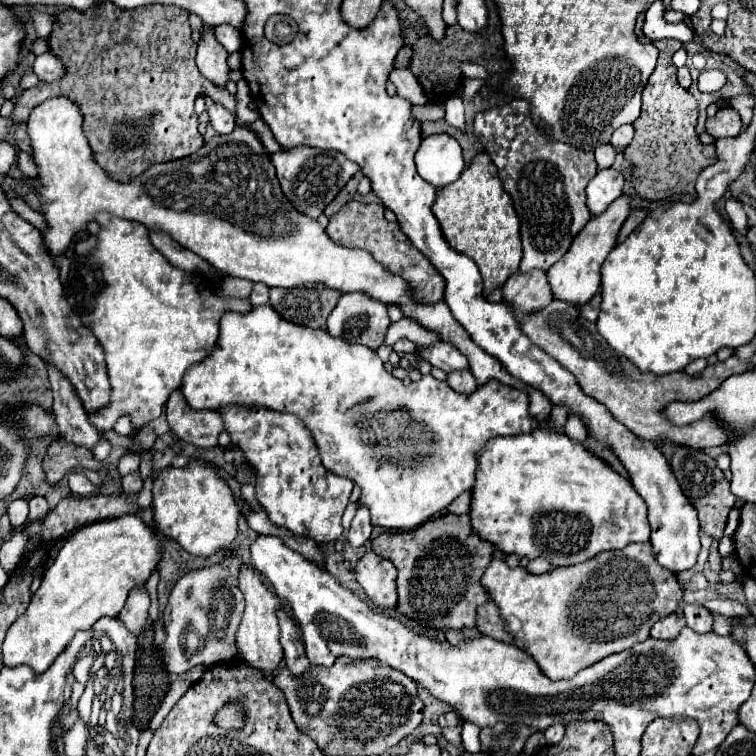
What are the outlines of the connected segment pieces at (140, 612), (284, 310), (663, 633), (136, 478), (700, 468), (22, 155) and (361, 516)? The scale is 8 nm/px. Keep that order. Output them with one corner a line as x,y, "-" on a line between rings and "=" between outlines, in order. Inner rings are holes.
136,588
136,592
132,592
132,596
128,596
118,618
130,634
138,636
144,630
144,626
148,622
148,606
150,606
150,598
144,588
=
310,284
304,288
298,288
296,292
292,290
282,290
282,288
270,288
270,306
288,322
300,324
300,326
310,326
310,328
326,328
326,318
334,310
336,302
340,298
340,292
332,292
330,288
322,288
322,284
=
672,612
668,614
666,618
658,620
652,630
650,630
650,636
652,638
662,638
662,640
672,640
674,636
680,634
680,630
686,626
686,618
678,612
=
132,472
132,474
126,474
120,478
120,484
122,484
122,490
124,492
138,492
142,488
142,476
140,472
=
678,448
674,458
672,458
672,470
680,482
680,488
684,492
684,496
690,500
690,504
698,510
698,520
700,520
700,528
720,540
724,536
724,526
728,520
728,512
734,508
736,504
736,496
732,496
730,492
730,484
724,478
722,470
716,466
714,458
706,456
702,450
690,450
690,448
=
20,151
18,153
18,166
20,166
20,170
22,170
28,178
34,178
34,176
36,176
36,166
34,166
34,162
32,162
32,158
30,158
28,152
=
364,504
358,506
358,512
352,520
352,526
348,530
348,542
352,546
362,546
368,538
370,538
370,532
372,532
372,524
370,524
370,512

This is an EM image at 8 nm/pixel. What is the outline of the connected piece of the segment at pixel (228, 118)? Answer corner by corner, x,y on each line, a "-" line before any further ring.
212,104
208,108
210,124
218,134
230,134
234,130
234,116
220,104

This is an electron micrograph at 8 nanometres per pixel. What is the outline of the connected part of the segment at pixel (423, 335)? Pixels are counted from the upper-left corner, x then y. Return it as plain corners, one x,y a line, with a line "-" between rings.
402,318
402,320
394,322
394,324
390,324
384,342
394,346
402,338
414,342
416,346
420,346
420,344
434,344
434,342
440,340
434,332
428,332
426,328
422,328
420,324
416,324
414,320
408,320
408,318

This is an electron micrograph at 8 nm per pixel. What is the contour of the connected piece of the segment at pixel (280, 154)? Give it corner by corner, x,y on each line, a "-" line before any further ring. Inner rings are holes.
308,146
278,150
272,154
272,164
276,166
276,176
286,198
294,204
296,210
310,218
318,218
324,208
338,196
338,192
348,184
348,180
358,172
358,166
340,152

